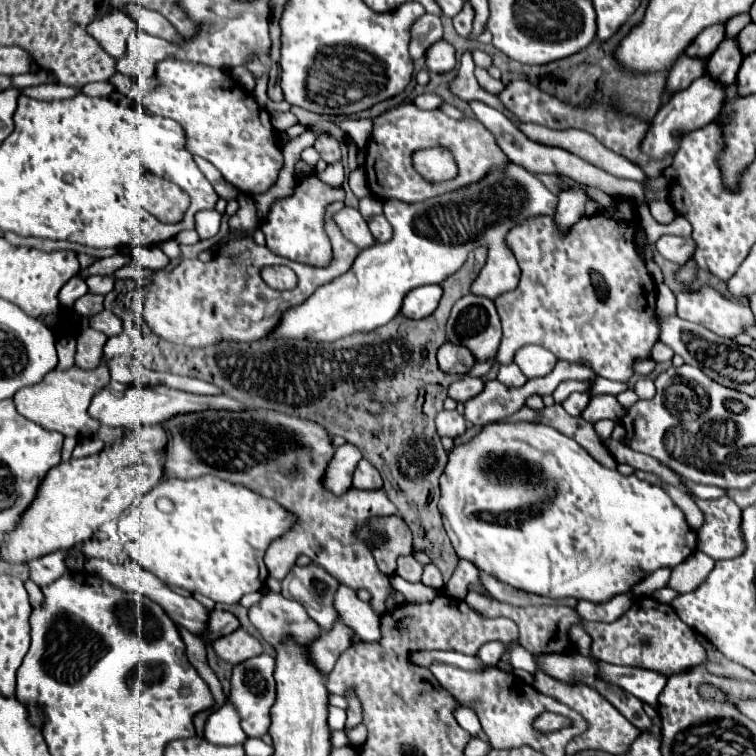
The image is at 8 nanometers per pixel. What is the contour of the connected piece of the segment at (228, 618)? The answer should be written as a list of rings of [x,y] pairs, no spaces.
[[[214,609],[210,615],[210,627],[206,633],[206,641],[214,641],[222,635],[228,635],[240,627],[240,621],[230,613],[230,611],[220,611]]]

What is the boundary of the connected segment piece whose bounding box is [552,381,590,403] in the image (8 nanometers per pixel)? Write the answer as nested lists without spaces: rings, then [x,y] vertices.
[[[565,381],[558,385],[552,396],[555,403],[562,403],[570,393],[574,393],[574,391],[584,391],[586,393],[588,387],[590,387],[588,381],[582,381],[582,383],[580,381]]]

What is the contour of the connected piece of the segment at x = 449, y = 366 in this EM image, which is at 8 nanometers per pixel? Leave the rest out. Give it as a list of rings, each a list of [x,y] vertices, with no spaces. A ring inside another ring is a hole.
[[[444,343],[438,351],[438,365],[446,373],[468,373],[476,363],[476,357],[470,349],[456,345],[456,343]]]

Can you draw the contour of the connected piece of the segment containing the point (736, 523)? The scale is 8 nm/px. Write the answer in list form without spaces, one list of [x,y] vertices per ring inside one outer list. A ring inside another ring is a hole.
[[[720,497],[716,501],[696,499],[706,521],[698,531],[698,549],[712,559],[732,559],[745,550],[741,523],[742,511],[734,501]]]

